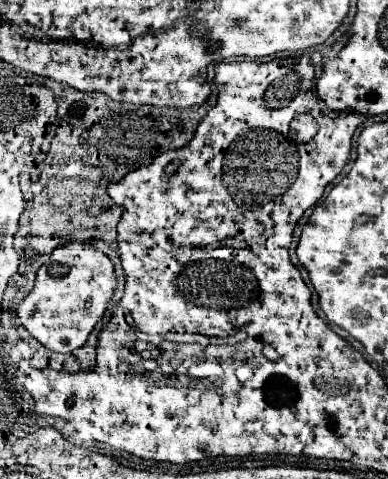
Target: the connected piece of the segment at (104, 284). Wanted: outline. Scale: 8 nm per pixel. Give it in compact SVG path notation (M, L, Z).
M69 243L57 247L51 257L39 267L35 287L17 305L21 325L47 349L57 353L71 353L81 347L97 321L103 317L107 303L115 291L113 263L107 255L91 245Z

